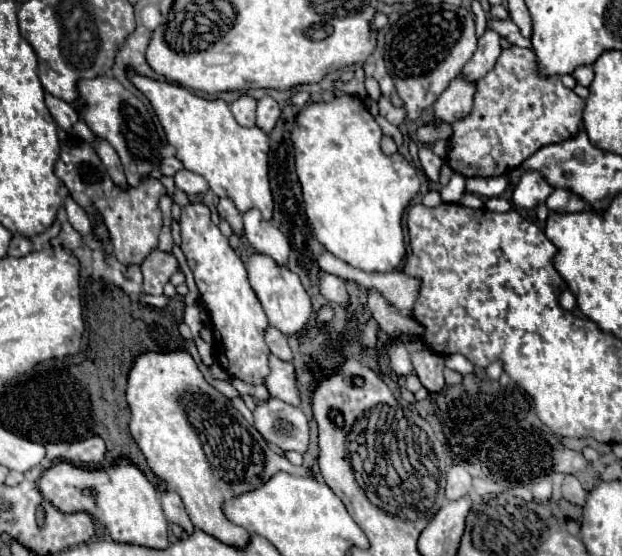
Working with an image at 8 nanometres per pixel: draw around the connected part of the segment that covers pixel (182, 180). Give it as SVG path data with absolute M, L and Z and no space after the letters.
M181 169L175 175L175 185L177 185L177 189L185 191L187 195L203 195L209 189L207 181L201 175L197 175L197 173L189 171L189 169Z

